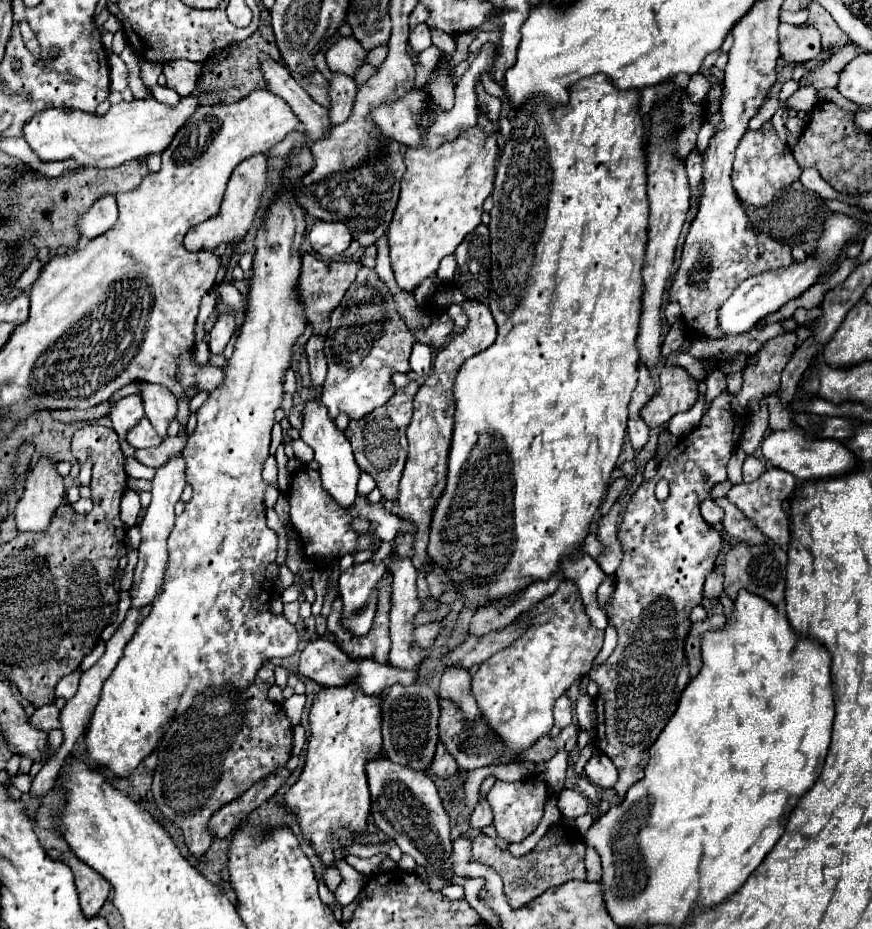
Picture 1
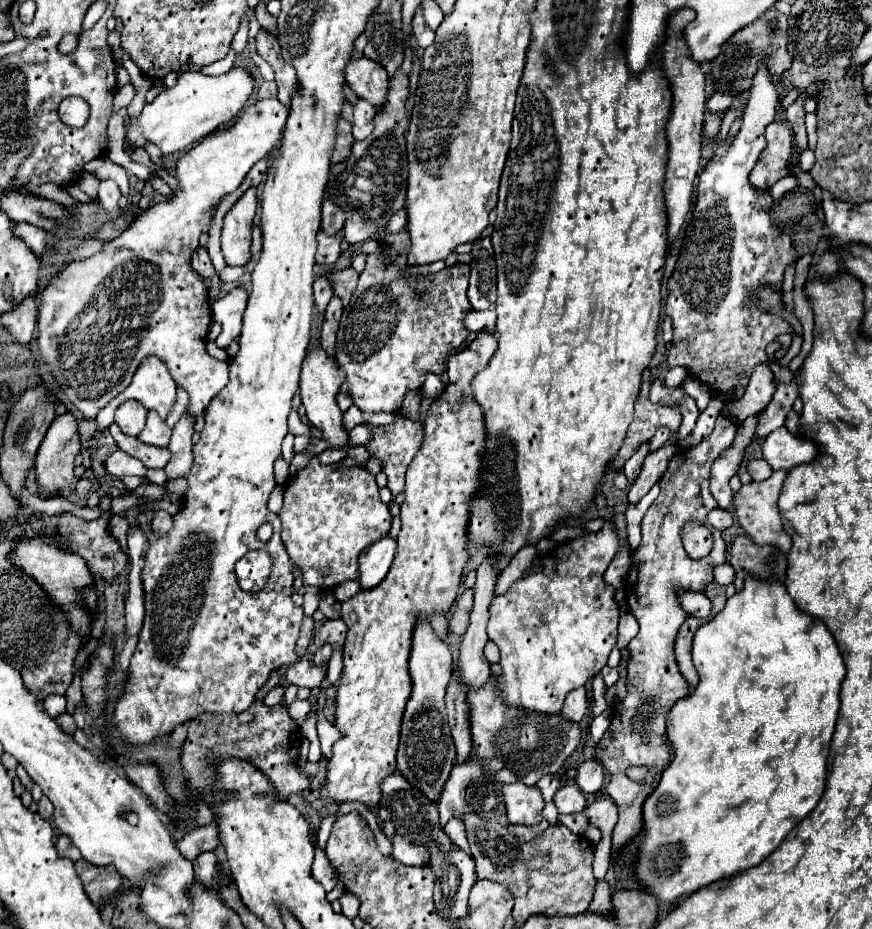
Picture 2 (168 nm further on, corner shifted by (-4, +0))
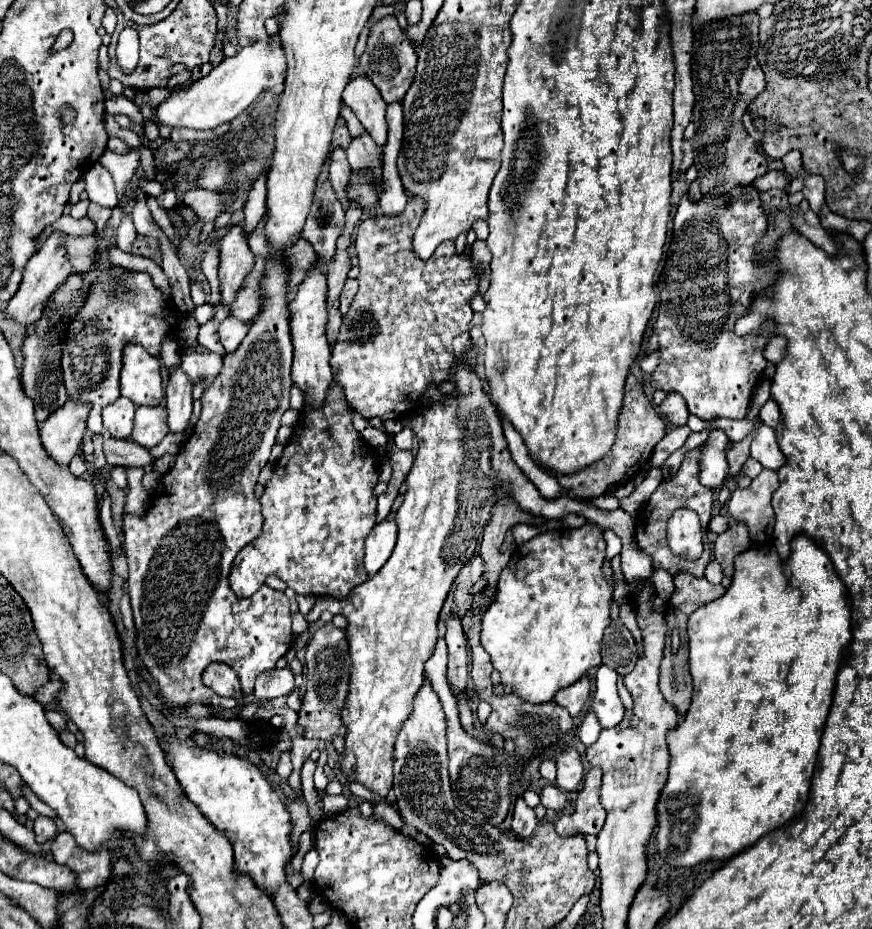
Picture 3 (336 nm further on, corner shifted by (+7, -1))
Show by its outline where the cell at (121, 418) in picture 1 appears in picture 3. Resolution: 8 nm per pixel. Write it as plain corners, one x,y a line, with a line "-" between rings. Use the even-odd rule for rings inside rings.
119,397
117,401
113,401
103,409
103,425
107,427
111,437
125,439
131,435
133,415
135,415
135,405
127,397

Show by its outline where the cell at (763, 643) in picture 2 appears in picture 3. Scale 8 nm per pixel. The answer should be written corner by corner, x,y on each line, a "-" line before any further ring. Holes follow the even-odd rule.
799,535
793,539
791,555
787,563
779,563
779,557
775,549
763,549
753,547
745,553
741,553
735,559
735,575
731,581
731,587
721,595
719,599
699,607
695,613
691,613
687,621
687,633
689,633
689,671
693,677
693,701
689,711
685,713
683,721
667,731
667,745
671,751
671,763
669,763
669,777
665,787
661,789
661,797
657,801
657,849
661,859
665,859
667,865
673,869
689,869
693,871
697,865
705,861
727,861
735,857
737,853
749,849
755,845
763,835
783,827
791,819
795,819
809,801
811,781
817,764
817,751
819,741
823,733
823,725
831,707
833,689
835,689
835,677
837,669
843,657
843,647
847,649
851,641
851,603
849,595
845,591
845,585
837,577
831,559
813,543
807,541
805,535

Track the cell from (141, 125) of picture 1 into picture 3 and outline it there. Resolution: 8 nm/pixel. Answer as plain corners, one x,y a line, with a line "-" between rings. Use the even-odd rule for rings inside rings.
273,37
269,43
243,47
237,55
225,57
209,75
193,83
177,85
171,95
161,105
157,105
157,119
169,129
215,129
221,123
233,121
241,111
253,105
265,89
271,89
275,95
279,95
283,91
285,71
287,63
279,37

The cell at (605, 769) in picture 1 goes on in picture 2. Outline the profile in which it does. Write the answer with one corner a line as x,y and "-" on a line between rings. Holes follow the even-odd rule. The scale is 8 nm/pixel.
586,760
576,770
576,784
582,792
598,792
604,782
604,768
596,760

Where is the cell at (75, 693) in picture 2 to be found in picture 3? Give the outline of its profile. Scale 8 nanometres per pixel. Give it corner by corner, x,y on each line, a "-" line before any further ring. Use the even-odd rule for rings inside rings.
53,679
53,681
45,683
45,685
43,685
43,687
35,693
35,699
37,699
41,705
51,705
51,703
57,703
57,697
59,697
61,689
63,689
63,681

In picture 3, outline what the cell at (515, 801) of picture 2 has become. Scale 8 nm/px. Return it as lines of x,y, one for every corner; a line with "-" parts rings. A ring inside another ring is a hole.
517,797
517,801
515,801
511,827
513,827
513,831
515,831
519,837
531,837
533,831
535,831
535,827
537,827
535,811
523,801
523,797

